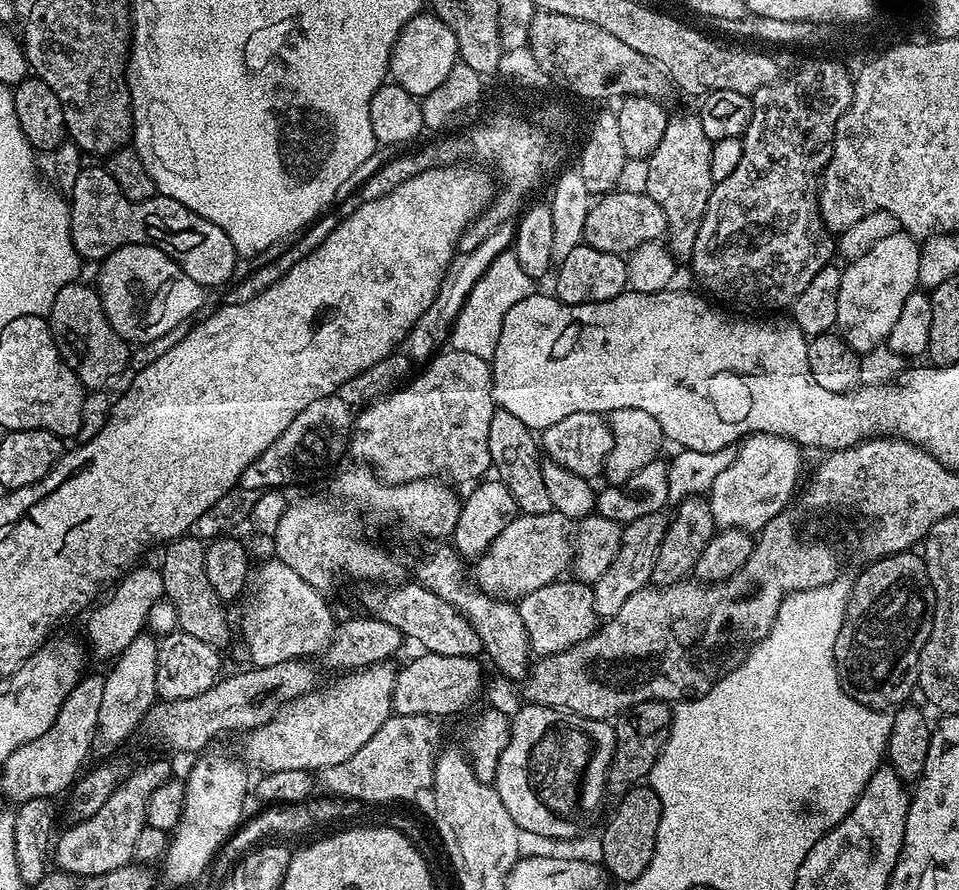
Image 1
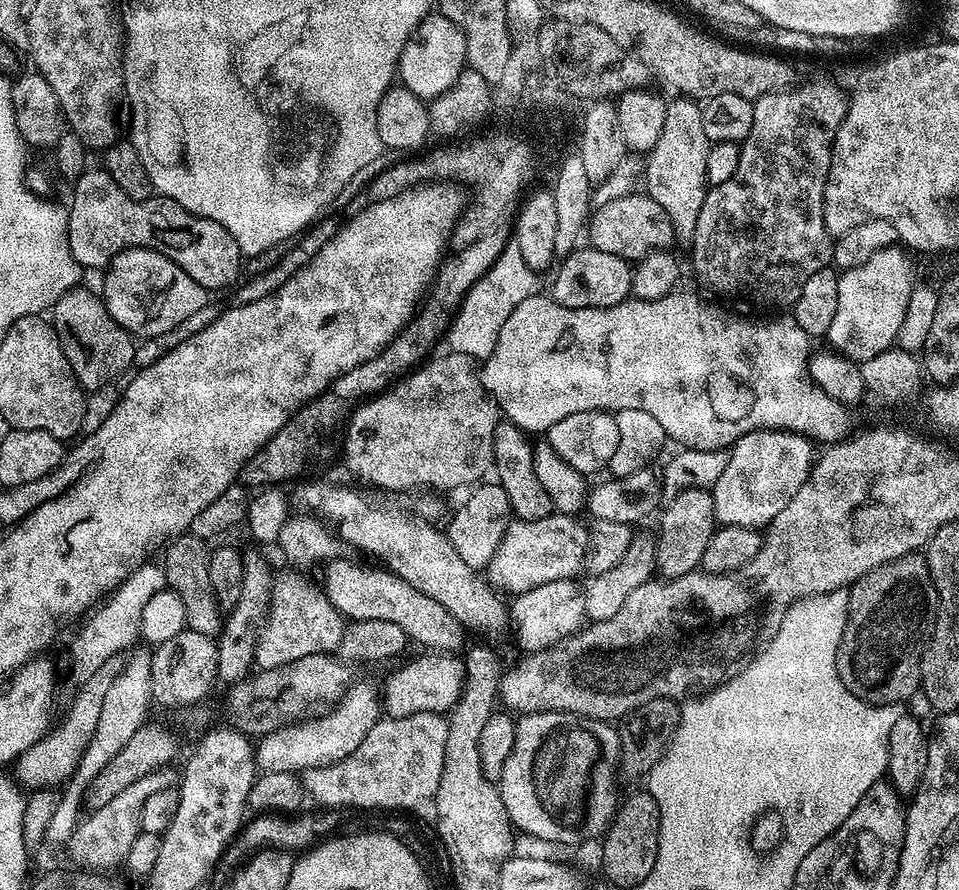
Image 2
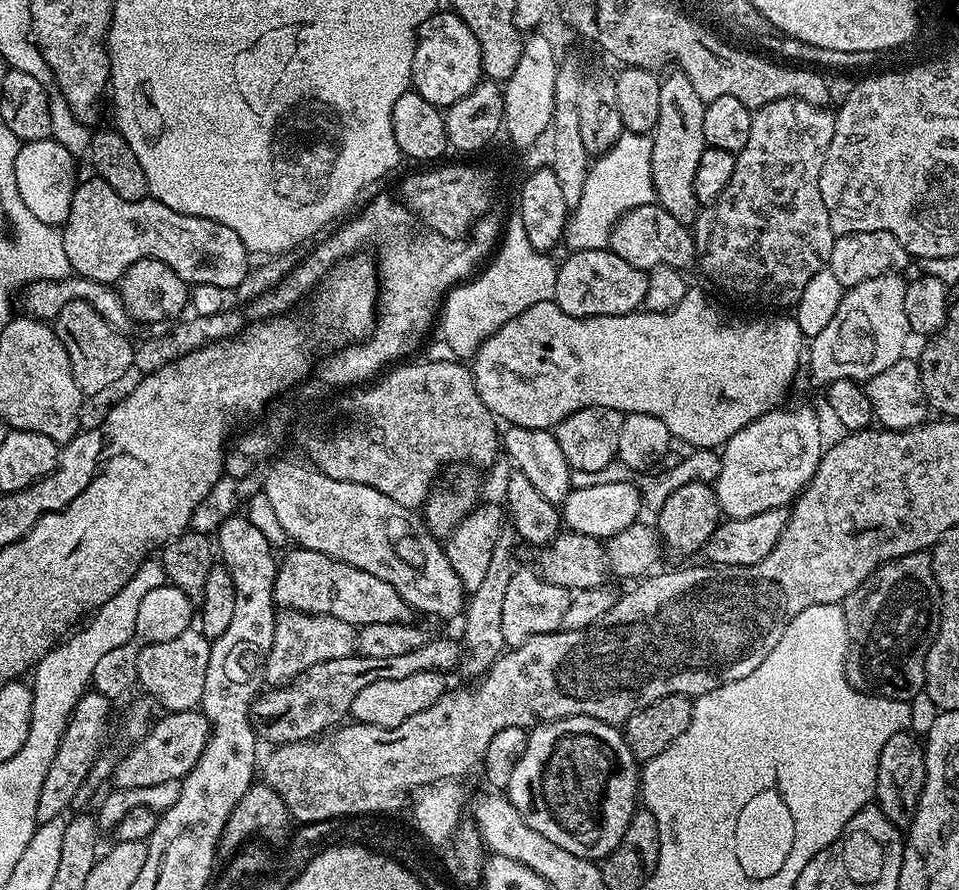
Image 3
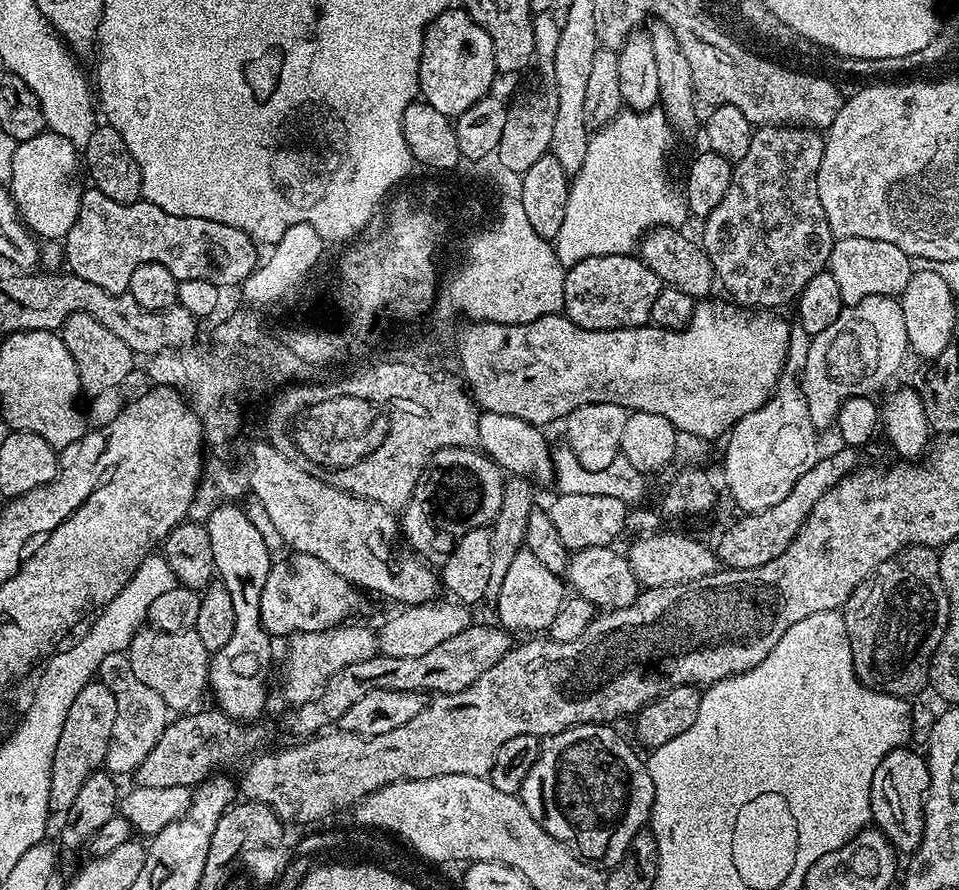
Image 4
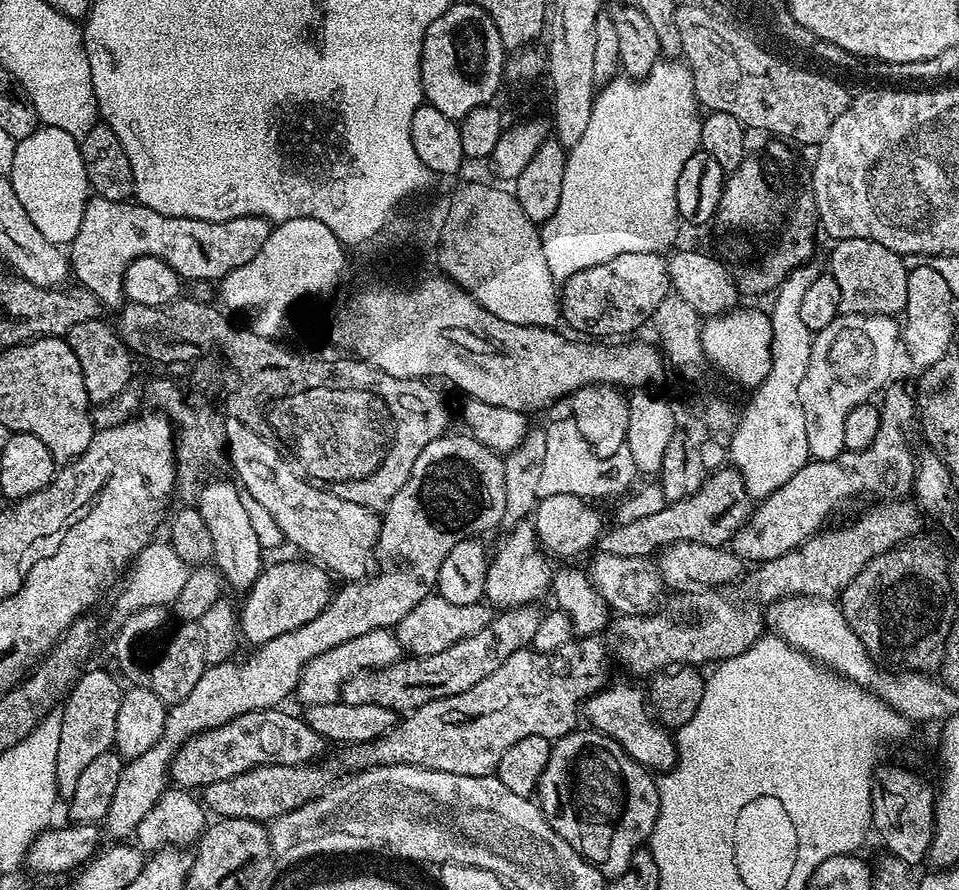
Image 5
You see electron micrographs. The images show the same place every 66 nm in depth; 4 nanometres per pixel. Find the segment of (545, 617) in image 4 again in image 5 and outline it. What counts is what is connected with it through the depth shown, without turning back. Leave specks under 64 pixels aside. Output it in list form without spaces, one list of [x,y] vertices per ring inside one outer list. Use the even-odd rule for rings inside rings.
[[[531,523],[520,524],[507,535],[501,542],[500,549],[491,553],[484,587],[487,603],[500,610],[521,608],[524,604],[540,602],[544,595],[549,595],[554,575],[554,568],[548,565],[549,557],[537,540],[535,527]]]

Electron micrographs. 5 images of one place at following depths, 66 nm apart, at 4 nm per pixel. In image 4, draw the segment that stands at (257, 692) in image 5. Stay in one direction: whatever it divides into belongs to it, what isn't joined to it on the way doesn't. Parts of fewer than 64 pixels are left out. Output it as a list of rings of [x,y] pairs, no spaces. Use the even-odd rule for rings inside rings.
[[[475,447],[438,450],[428,459],[420,481],[402,509],[398,523],[403,535],[416,532],[415,551],[421,557],[447,557],[462,534],[491,525],[496,519],[498,510],[502,510],[505,479],[501,467]]]

